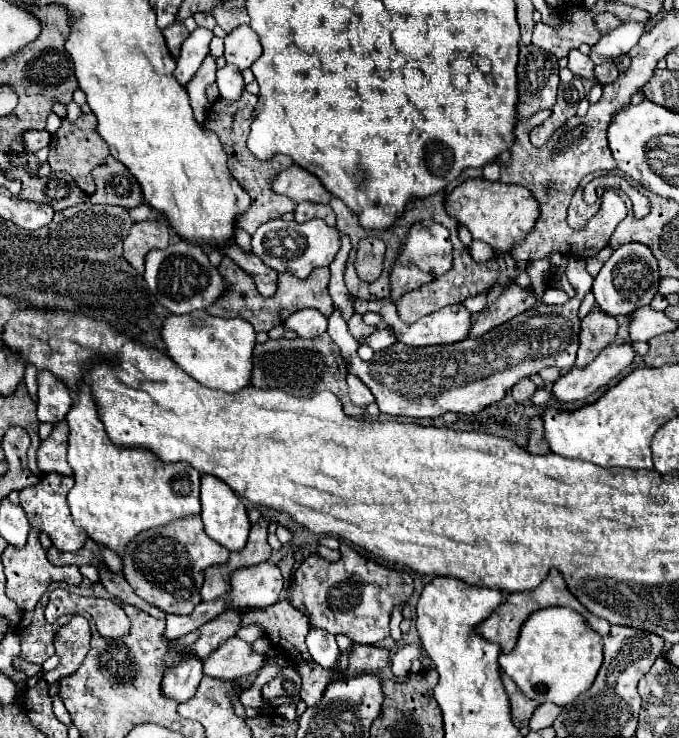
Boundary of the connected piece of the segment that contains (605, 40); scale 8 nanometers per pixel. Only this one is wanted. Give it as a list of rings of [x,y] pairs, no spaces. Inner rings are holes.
[[[645,21],[645,23],[625,23],[619,29],[611,31],[609,35],[601,37],[599,43],[591,47],[591,59],[593,59],[593,63],[599,65],[603,61],[613,61],[619,55],[629,53],[631,47],[643,35],[643,31],[645,31],[647,25],[649,25],[649,21]]]

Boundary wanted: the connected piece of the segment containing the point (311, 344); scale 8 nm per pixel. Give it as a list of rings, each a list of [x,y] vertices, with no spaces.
[[[323,333],[321,337],[315,337],[315,339],[301,339],[301,337],[297,337],[297,339],[283,337],[277,341],[269,339],[265,343],[257,343],[253,349],[251,383],[255,387],[261,387],[261,389],[277,387],[277,389],[283,389],[297,397],[307,397],[321,389],[329,389],[343,403],[345,415],[363,417],[365,409],[359,409],[349,401],[345,377],[347,377],[345,359],[341,357],[339,347],[331,341],[331,337],[327,333]]]

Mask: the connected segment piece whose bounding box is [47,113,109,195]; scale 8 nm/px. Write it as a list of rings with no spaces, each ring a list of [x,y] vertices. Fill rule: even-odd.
[[[81,115],[75,123],[63,119],[63,125],[59,127],[59,131],[55,135],[51,135],[51,143],[49,143],[49,167],[51,171],[69,171],[75,175],[77,185],[87,193],[93,195],[95,193],[95,183],[91,179],[91,167],[97,167],[99,163],[103,163],[103,159],[109,155],[109,147],[103,139],[99,139],[97,131],[95,131],[95,115]]]

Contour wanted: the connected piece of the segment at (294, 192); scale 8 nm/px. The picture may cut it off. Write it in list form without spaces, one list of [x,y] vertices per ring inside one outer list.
[[[291,165],[289,169],[277,173],[271,181],[271,189],[279,195],[287,195],[295,203],[329,203],[331,199],[331,193],[321,185],[321,181],[297,165]]]

